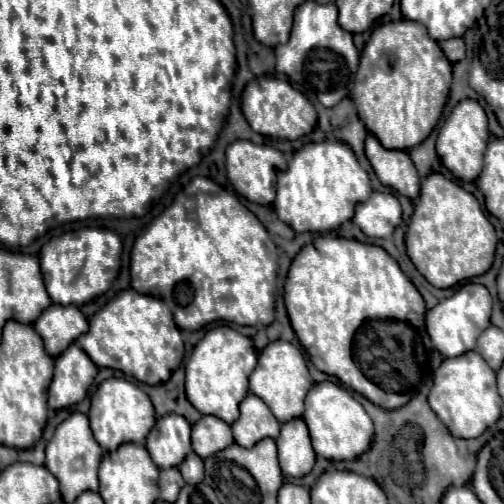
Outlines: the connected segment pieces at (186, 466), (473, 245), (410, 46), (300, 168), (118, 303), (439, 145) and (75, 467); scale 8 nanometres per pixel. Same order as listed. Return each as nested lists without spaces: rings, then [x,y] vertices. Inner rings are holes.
[[[190,452],[184,462],[178,466],[178,470],[182,472],[184,480],[188,484],[196,484],[196,482],[202,482],[204,478],[204,466],[202,466],[202,458],[196,454],[196,452]]]
[[[440,172],[428,174],[420,196],[414,200],[414,214],[408,224],[406,250],[418,272],[436,288],[450,288],[462,280],[488,272],[494,262],[498,238],[494,226],[484,216],[474,194]]]
[[[398,20],[378,26],[360,53],[351,99],[360,120],[384,148],[408,150],[438,124],[452,82],[452,64],[420,22]]]
[[[338,140],[308,142],[293,154],[286,172],[280,174],[274,208],[294,232],[330,232],[352,220],[356,204],[366,202],[370,192],[370,178],[348,144]]]
[[[132,288],[122,290],[114,300],[100,308],[90,318],[90,330],[82,334],[76,344],[92,362],[96,362],[96,366],[120,370],[146,384],[166,382],[184,356],[184,342],[180,330],[172,322],[168,306],[154,296],[140,294]]]
[[[462,100],[458,102],[450,116],[444,120],[438,138],[436,138],[436,152],[442,160],[442,164],[460,180],[476,180],[482,172],[482,156],[486,150],[486,144],[490,140],[488,132],[488,118],[484,108],[478,100]]]
[[[72,412],[62,424],[58,424],[54,438],[46,446],[46,468],[60,482],[60,494],[64,502],[74,502],[82,492],[98,492],[98,464],[102,458],[100,444],[92,438],[88,426],[88,416],[82,412]]]

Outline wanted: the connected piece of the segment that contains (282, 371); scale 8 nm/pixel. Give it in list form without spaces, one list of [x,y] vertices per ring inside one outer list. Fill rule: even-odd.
[[[274,340],[270,342],[260,354],[258,354],[258,364],[254,372],[250,374],[250,392],[256,394],[258,398],[264,398],[268,402],[268,408],[280,422],[288,422],[288,418],[298,418],[304,412],[304,398],[314,382],[310,380],[306,360],[302,352],[284,340]]]

